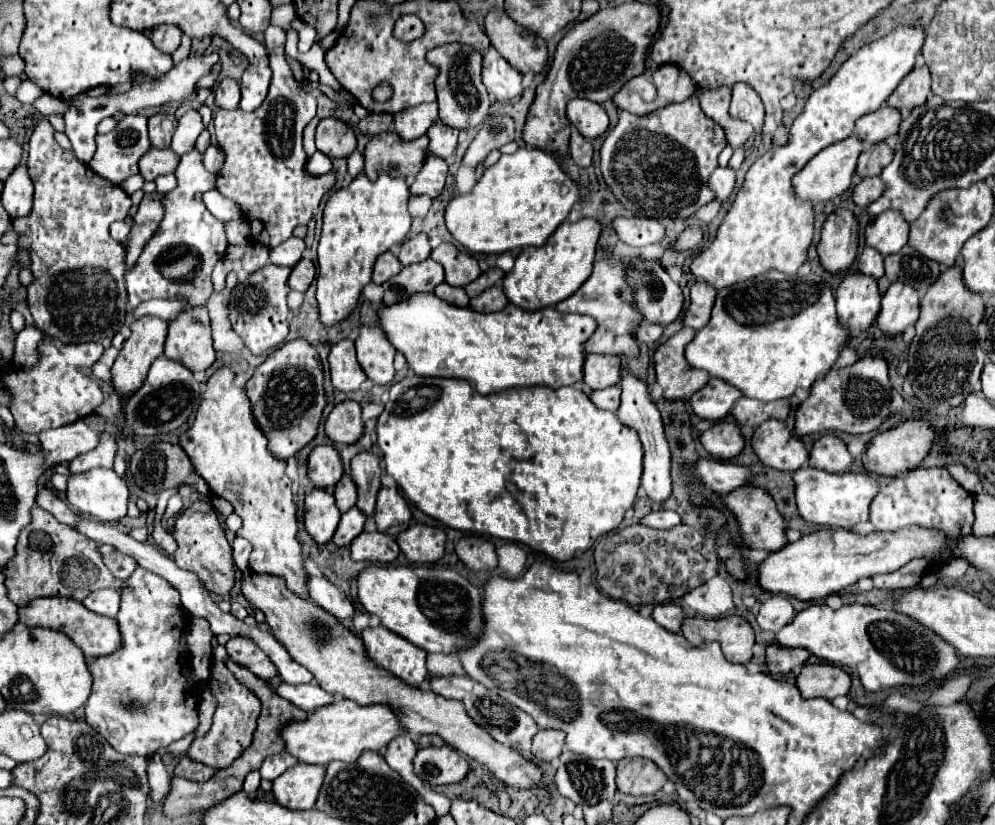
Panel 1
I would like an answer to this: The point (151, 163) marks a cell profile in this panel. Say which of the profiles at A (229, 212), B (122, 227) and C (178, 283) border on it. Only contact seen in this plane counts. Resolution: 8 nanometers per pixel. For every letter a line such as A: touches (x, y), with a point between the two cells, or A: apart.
A: apart
B: apart
C: touches (177, 164)

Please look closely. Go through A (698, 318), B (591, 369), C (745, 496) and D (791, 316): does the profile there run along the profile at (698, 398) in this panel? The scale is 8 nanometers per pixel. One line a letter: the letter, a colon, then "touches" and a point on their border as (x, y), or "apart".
A: apart
B: apart
C: apart
D: touches (729, 383)

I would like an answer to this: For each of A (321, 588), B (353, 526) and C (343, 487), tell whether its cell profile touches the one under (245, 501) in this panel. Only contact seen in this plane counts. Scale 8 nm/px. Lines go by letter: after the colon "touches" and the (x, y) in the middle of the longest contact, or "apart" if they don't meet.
A: touches (307, 588)
B: apart
C: apart

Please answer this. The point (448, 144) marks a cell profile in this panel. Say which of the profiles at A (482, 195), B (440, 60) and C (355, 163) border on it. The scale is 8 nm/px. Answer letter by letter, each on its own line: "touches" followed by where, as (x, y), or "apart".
A: apart
B: touches (448, 126)
C: apart

